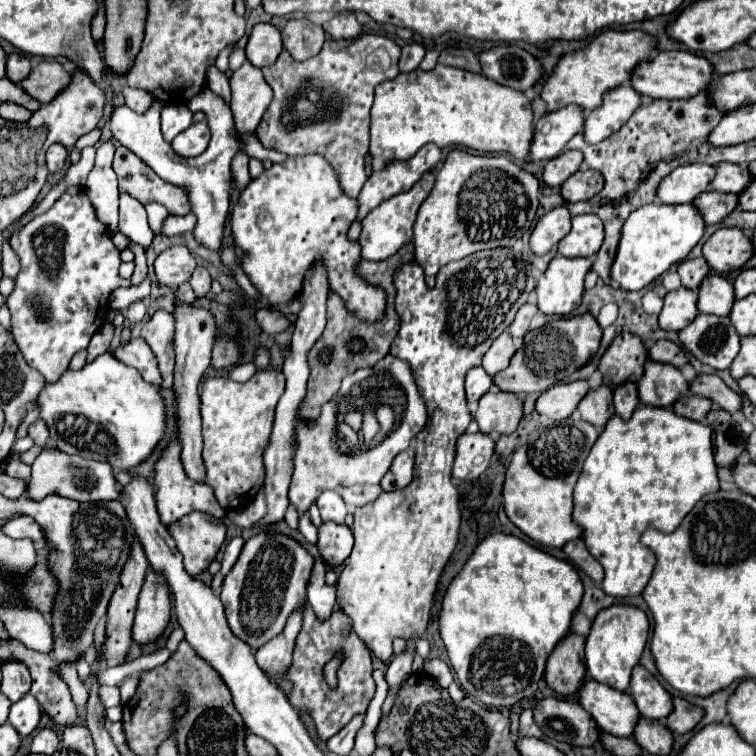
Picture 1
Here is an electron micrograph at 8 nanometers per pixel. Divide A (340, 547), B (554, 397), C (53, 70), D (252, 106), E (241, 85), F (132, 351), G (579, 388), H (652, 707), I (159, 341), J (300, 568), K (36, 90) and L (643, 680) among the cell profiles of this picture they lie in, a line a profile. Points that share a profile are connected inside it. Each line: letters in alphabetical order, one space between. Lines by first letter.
A
B G
C K
D E
F
H L
I
J

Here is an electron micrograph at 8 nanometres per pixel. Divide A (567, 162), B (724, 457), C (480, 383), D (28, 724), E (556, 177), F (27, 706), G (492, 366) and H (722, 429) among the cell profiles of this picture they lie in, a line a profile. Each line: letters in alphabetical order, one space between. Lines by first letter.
A E
B H
C
D F
G

